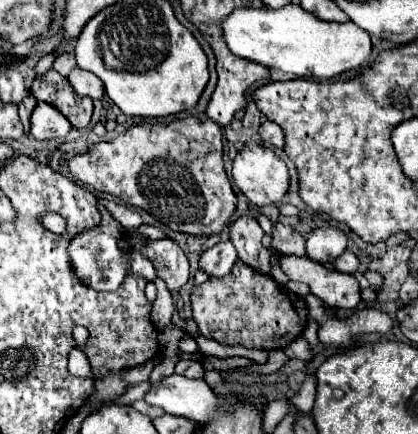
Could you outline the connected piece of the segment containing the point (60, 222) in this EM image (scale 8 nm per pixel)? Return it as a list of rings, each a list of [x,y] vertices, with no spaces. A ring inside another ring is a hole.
[[[46,213],[42,216],[41,222],[46,229],[55,234],[62,234],[66,230],[66,222],[58,214]]]

